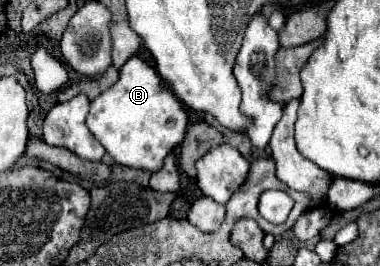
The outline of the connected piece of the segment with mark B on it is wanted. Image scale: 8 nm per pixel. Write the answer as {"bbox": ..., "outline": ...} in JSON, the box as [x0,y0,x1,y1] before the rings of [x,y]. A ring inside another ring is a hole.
{"bbox":[86,56,188,172],"outline":[[[132,56],[122,66],[118,82],[92,100],[86,124],[116,164],[154,172],[162,168],[170,150],[182,144],[188,116],[182,102],[166,86],[162,76],[144,60]]]}

